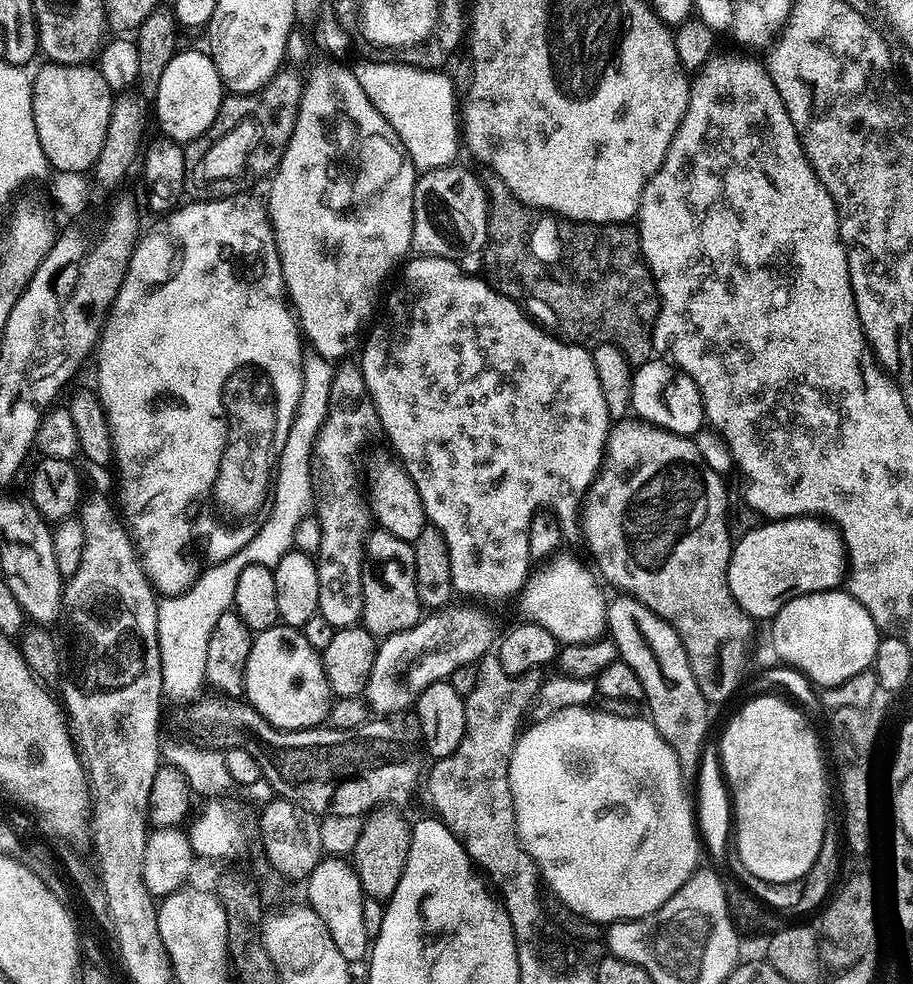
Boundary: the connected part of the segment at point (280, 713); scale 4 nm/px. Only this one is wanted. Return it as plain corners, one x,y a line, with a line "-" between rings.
277,622
274,627
255,633
246,658
244,675
244,696
266,722
276,728
285,728
287,732
297,732
299,728
315,728
325,719
330,707
330,693
325,680
324,661
321,653
310,642
306,642
303,631
290,628
287,624

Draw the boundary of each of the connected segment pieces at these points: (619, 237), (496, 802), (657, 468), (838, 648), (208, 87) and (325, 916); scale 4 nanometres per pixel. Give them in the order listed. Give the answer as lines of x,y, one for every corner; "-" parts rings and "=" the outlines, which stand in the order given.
488,174
482,183
488,195
488,243
482,249
483,275
494,291
515,300
541,328
569,344
612,344
622,350
633,366
653,359
652,331
660,313
660,295
640,251
639,231
631,223
584,224
581,220
542,214
541,209
523,204
502,178
=
495,654
481,656
476,670
474,690
470,690
470,694
464,697
466,730
462,734
462,742
458,742
458,746
449,756
439,757
433,763
436,765
433,768
431,765
426,772
428,800
436,811
433,813
456,835
472,863
490,881
491,887
498,893
508,912
512,928
516,932
516,939
520,942
530,939
540,924
542,877
536,869
536,863
530,858
530,854
524,849
516,833
516,815
512,809
508,763
512,757
512,748
516,745
516,737
520,735
522,725
525,723
524,715
527,714
531,704
533,707
534,701
540,695
541,683
542,676
539,671
511,676
506,674
506,670
502,670
500,660
=
625,418
615,421
609,427
608,441
604,447
604,461
600,464
600,473
595,482
588,488
587,497
582,505
582,532
588,539
588,548
596,558
595,567
599,575
605,581
609,580
621,593
633,596
638,602
642,602
654,614
658,614
678,634
682,646
686,650
686,658
690,658
690,670
694,674
694,682
698,682
698,690
709,702
724,700
736,688
740,680
740,655
744,652
744,639
748,631
754,627
753,621
734,602
728,586
728,563
732,557
732,537
727,532
727,518
730,505
728,492
724,489
725,477
719,476
706,462
702,462
702,454
698,454
698,446
695,439
687,436
679,436
665,428
656,428
652,424
646,424
636,418
=
844,590
811,592
794,598
770,621
772,648
785,665
804,673
821,689
846,682
854,674
869,671
882,633
874,618
=
177,51
174,58
162,70
162,83
158,85
158,94
154,101
156,120
165,137
178,144
185,145
188,141
198,138
214,122
218,110
225,103
226,89
220,81
218,70
207,51
=
328,856
321,859
306,879
308,885
307,903
322,918
329,930
330,937
338,952
349,962
363,961
370,952
370,939
363,922
363,902
365,899
362,886
358,882
356,869
347,859

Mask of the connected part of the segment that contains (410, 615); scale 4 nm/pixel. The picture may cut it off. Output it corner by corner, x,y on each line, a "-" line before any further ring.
377,527
364,541
364,573
362,574
362,626
371,636
383,638
410,630
422,618
422,605
414,582
414,550
386,529

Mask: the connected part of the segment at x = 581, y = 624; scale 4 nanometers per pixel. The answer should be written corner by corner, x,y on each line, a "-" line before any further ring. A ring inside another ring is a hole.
564,555
551,559
545,566
537,567
540,569
537,572
535,569
523,581
520,608
531,623
550,630
550,634
554,634
561,645
597,640
605,633
608,622
606,595
600,590
601,581
591,567
588,569
582,561

